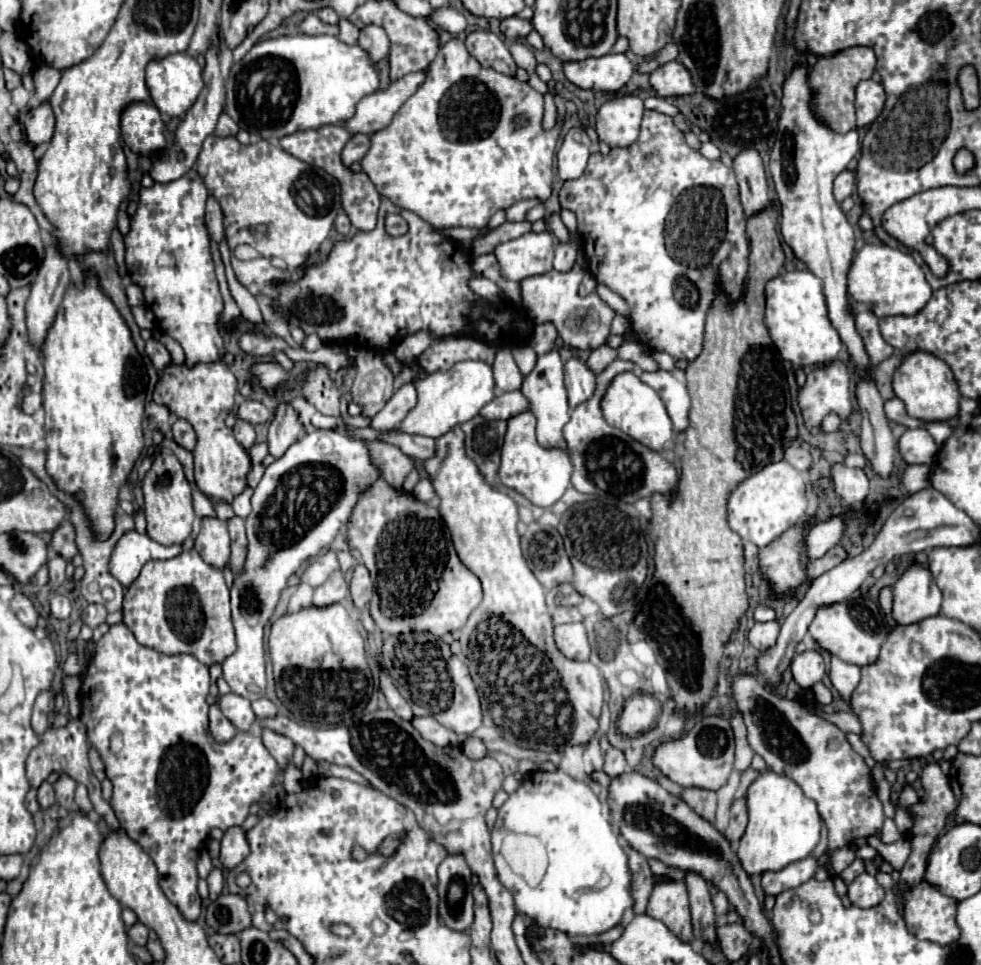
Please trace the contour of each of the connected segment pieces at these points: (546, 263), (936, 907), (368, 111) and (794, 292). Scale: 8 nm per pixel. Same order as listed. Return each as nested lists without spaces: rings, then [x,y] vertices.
[[[526,232],[524,236],[504,242],[494,250],[502,278],[520,282],[526,276],[544,274],[552,270],[554,248],[552,248],[552,232]]]
[[[920,882],[916,888],[906,890],[904,920],[908,932],[920,940],[936,944],[950,944],[958,940],[960,930],[956,924],[956,900],[938,892],[938,888]]]
[[[426,70],[406,74],[404,78],[392,82],[388,90],[378,90],[368,98],[362,98],[356,106],[356,114],[344,122],[354,134],[374,134],[392,122],[392,116],[400,110],[400,106],[420,88],[426,78]]]
[[[792,270],[766,284],[766,326],[780,356],[794,366],[822,366],[834,362],[842,340],[828,318],[822,282],[810,270]]]

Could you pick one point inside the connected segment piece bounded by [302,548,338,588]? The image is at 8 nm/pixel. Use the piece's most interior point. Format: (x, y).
(322, 566)

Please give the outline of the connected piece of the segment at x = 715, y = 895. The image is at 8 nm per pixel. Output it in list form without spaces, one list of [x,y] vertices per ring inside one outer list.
[[[712,888],[710,894],[712,894],[712,904],[714,904],[714,910],[716,910],[716,916],[724,916],[728,912],[726,894],[722,890],[718,890],[718,888]]]

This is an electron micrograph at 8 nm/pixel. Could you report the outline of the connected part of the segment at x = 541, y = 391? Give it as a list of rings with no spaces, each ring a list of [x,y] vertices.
[[[556,350],[538,356],[538,362],[534,366],[534,370],[524,378],[522,384],[522,394],[530,400],[532,406],[532,414],[538,420],[536,426],[536,436],[540,446],[544,448],[560,448],[566,450],[566,442],[562,436],[562,428],[570,418],[570,408],[568,408],[568,398],[566,398],[566,388],[564,388],[564,374],[562,374],[562,360],[558,356]]]

